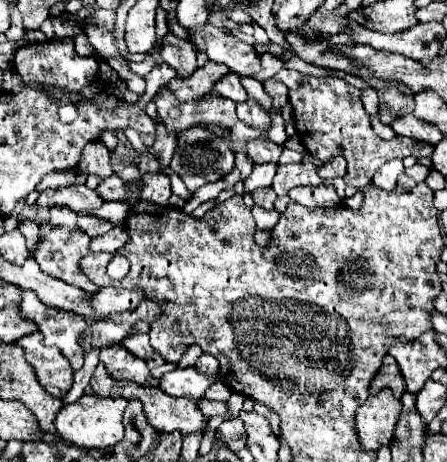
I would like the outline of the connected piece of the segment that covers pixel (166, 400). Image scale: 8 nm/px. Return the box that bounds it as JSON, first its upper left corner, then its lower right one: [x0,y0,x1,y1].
[91,363,207,435]

